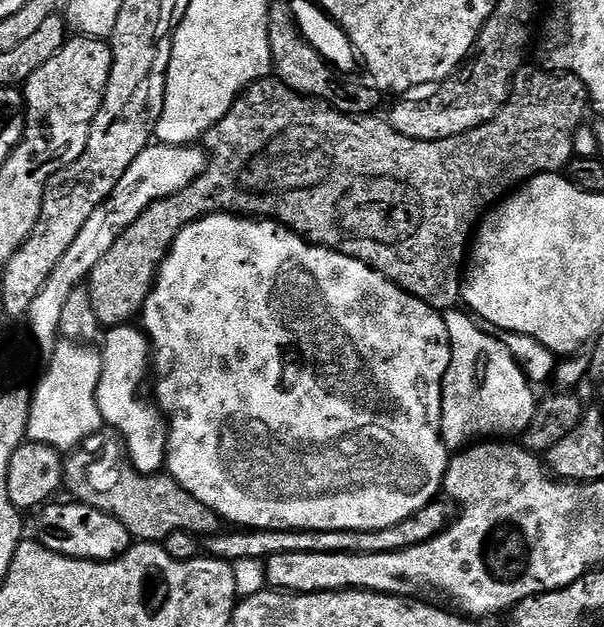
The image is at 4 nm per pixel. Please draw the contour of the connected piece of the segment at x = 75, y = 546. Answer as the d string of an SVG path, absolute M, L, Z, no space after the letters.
M51 502L38 513L35 520L34 539L51 552L74 560L115 560L131 549L133 537L117 518L82 502L55 504Z

